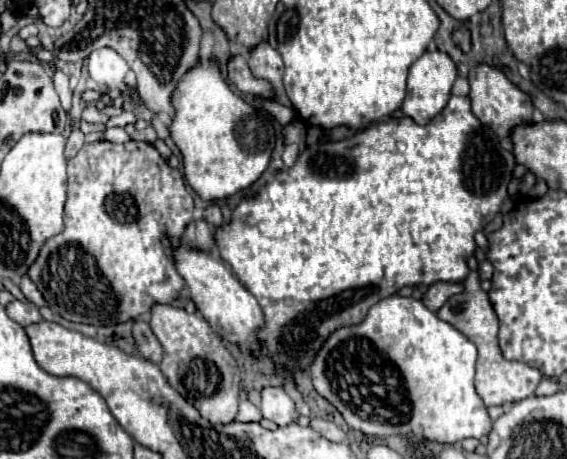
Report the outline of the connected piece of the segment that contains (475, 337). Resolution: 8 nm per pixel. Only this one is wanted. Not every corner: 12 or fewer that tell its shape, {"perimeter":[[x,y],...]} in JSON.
{"perimeter":[[480,275],[436,313],[478,347],[476,391],[490,405],[534,395],[542,373],[508,361]]}

